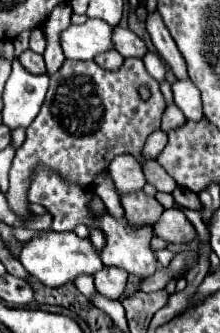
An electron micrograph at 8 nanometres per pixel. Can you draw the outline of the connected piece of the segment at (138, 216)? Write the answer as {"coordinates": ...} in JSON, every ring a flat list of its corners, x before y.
{"coordinates":[[137,191,135,195,127,195,127,199,121,199,121,205,125,209,125,217,131,219,133,225,149,225,153,227,165,207,155,199,145,195,143,191]]}

